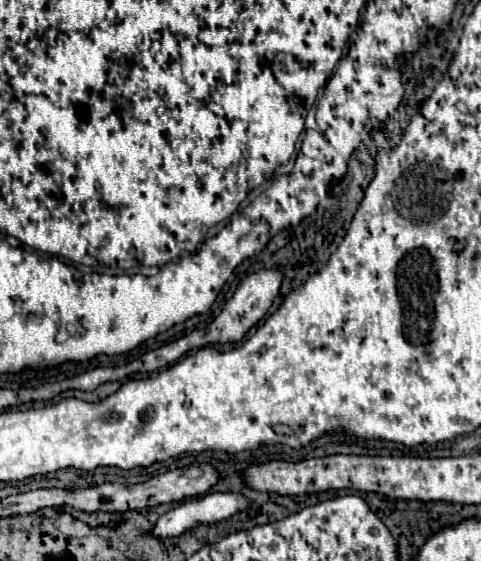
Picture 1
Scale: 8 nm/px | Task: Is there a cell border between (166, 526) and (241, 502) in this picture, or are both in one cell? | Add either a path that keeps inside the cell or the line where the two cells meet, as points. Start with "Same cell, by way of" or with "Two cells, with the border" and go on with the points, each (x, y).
Same cell, by way of (203, 510)

